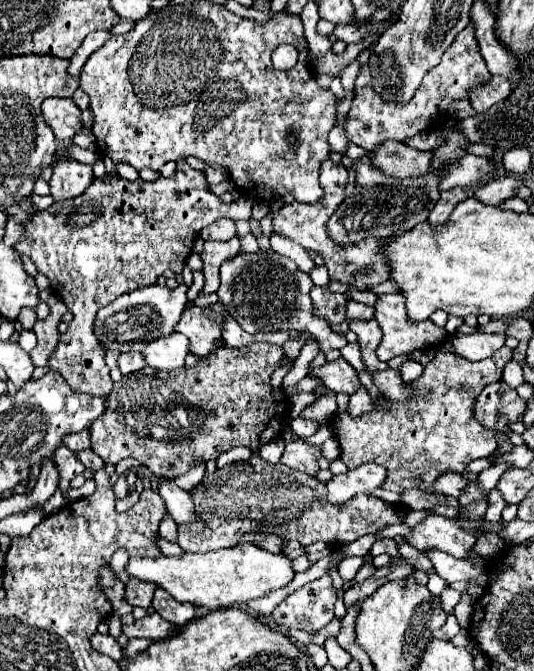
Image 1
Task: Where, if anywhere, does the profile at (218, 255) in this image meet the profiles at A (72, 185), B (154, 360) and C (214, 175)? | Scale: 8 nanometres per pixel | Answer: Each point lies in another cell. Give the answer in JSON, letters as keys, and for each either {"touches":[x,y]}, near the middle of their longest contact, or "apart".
{"A":"apart","B":"apart","C":"apart"}

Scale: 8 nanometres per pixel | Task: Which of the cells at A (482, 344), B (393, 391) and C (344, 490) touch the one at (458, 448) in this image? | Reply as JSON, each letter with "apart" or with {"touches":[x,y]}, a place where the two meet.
{"A":{"touches":[476,360]},"B":{"touches":[405,399]},"C":{"touches":[377,464]}}

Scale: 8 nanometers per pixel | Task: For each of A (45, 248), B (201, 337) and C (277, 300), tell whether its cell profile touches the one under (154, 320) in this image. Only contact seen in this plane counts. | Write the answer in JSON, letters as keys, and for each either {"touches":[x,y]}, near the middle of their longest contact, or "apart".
{"A":{"touches":[108,304]},"B":{"touches":[180,316]},"C":"apart"}

